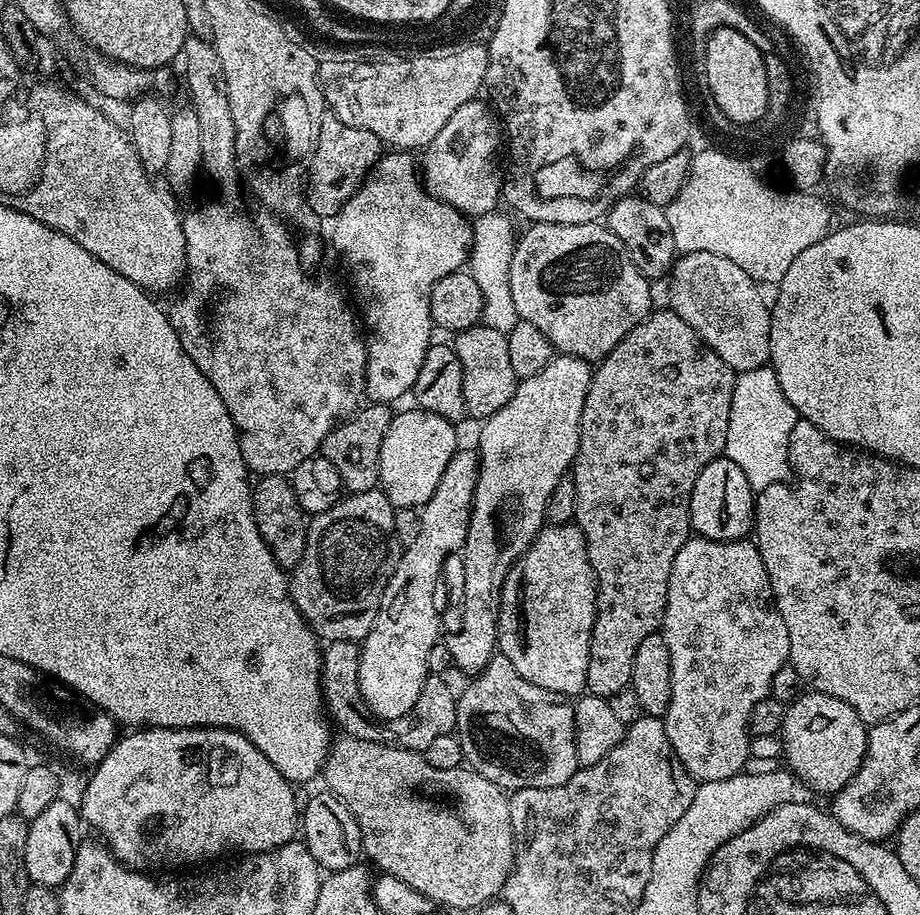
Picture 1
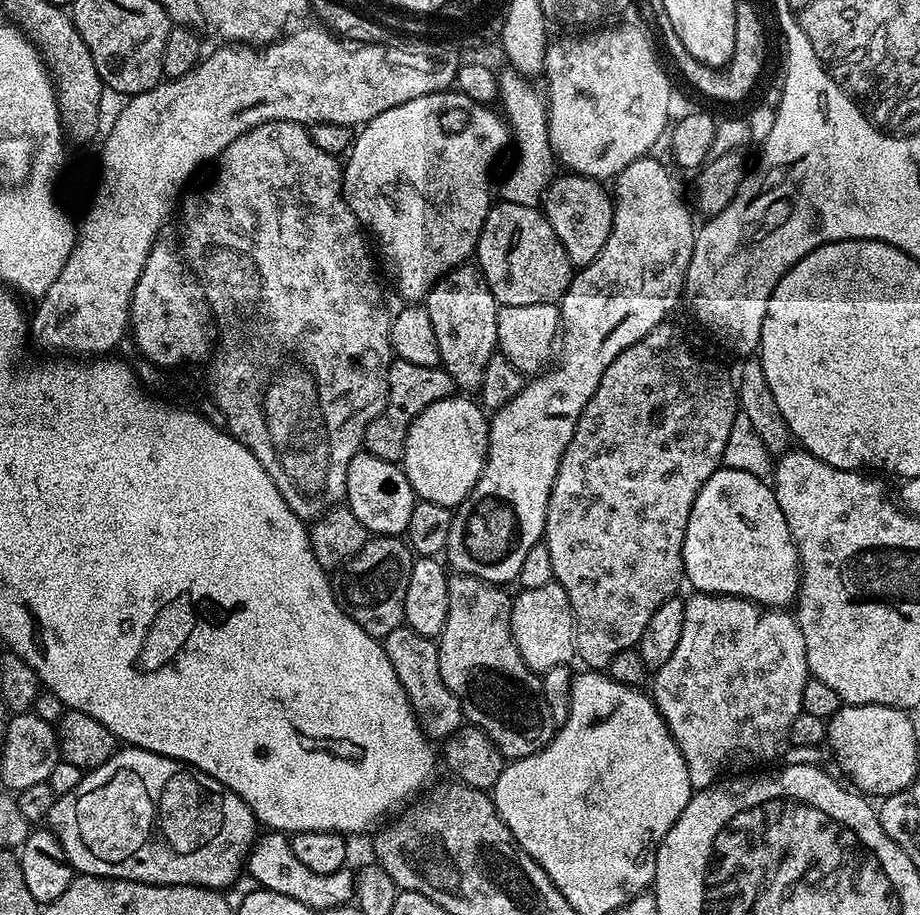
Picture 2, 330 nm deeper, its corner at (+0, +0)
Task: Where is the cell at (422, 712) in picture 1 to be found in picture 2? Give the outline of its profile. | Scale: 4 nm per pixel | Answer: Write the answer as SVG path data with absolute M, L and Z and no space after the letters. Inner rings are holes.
M407 626L396 628L389 636L383 637L384 653L390 658L390 666L394 666L394 674L398 674L398 682L412 703L412 711L421 730L429 740L443 742L450 734L454 734L465 723L464 711L460 709L460 699L442 682L440 673L440 650L437 641L430 636L423 636Z

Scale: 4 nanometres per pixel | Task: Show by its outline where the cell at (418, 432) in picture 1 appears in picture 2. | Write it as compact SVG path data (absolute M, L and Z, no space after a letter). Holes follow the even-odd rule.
M464 394L434 402L414 418L406 434L402 467L420 500L455 509L471 494L488 459L489 423L485 409Z

